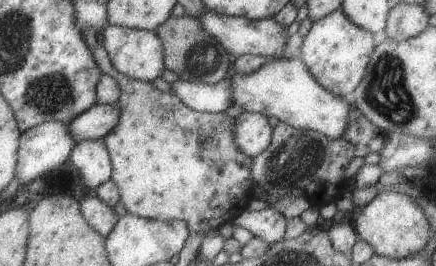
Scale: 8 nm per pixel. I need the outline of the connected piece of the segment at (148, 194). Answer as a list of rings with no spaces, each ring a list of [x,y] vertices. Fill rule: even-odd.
[[[96,43],[93,54],[94,60],[96,60],[96,64],[98,64],[100,71],[102,71],[103,74],[112,76],[114,80],[117,80],[122,89],[118,102],[119,108],[121,109],[121,115],[117,125],[105,136],[105,141],[108,150],[111,152],[114,168],[114,182],[118,184],[121,192],[121,201],[127,206],[129,212],[133,215],[140,215],[141,217],[158,219],[161,221],[184,221],[187,222],[187,225],[191,229],[192,236],[194,234],[206,236],[209,232],[217,231],[223,224],[232,223],[237,216],[240,216],[246,211],[250,201],[255,198],[254,187],[256,182],[251,173],[252,163],[255,162],[255,159],[246,154],[236,142],[235,118],[228,116],[228,114],[225,113],[203,113],[197,111],[196,109],[190,108],[190,106],[188,106],[176,93],[172,92],[172,90],[160,91],[150,81],[133,79],[132,77],[127,77],[125,74],[118,72],[112,65],[108,52],[102,44]]]

